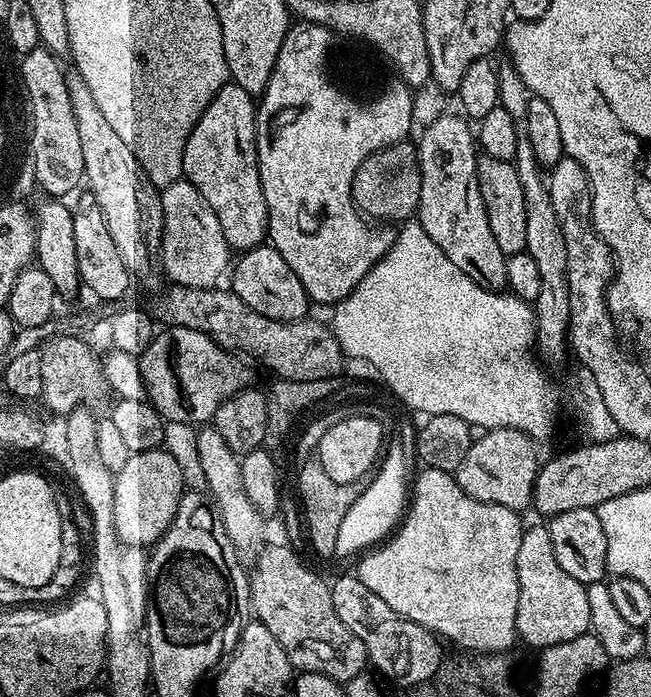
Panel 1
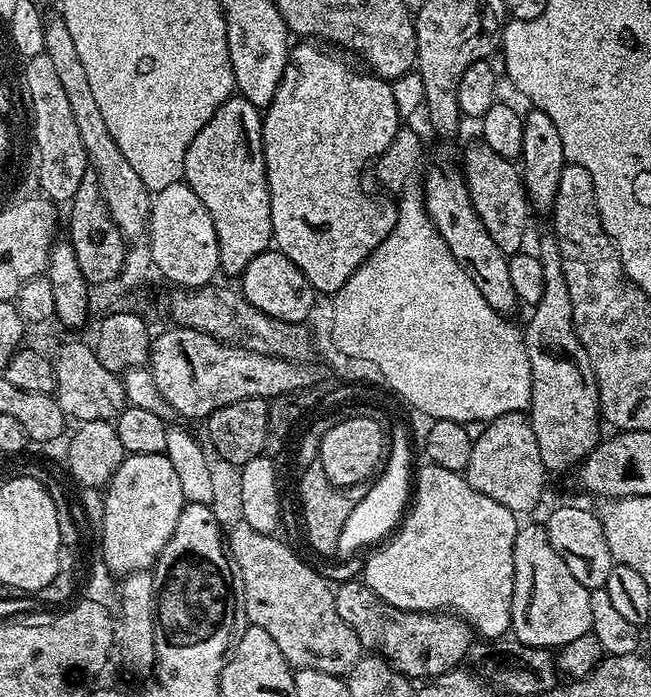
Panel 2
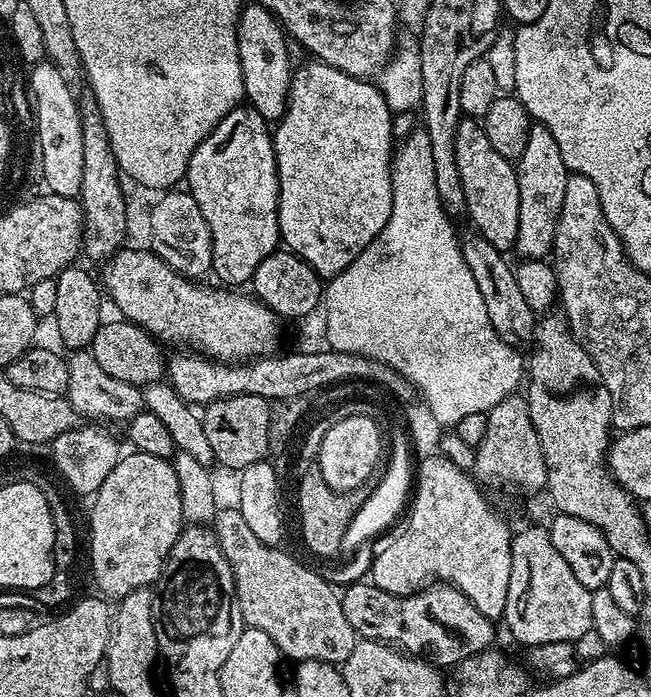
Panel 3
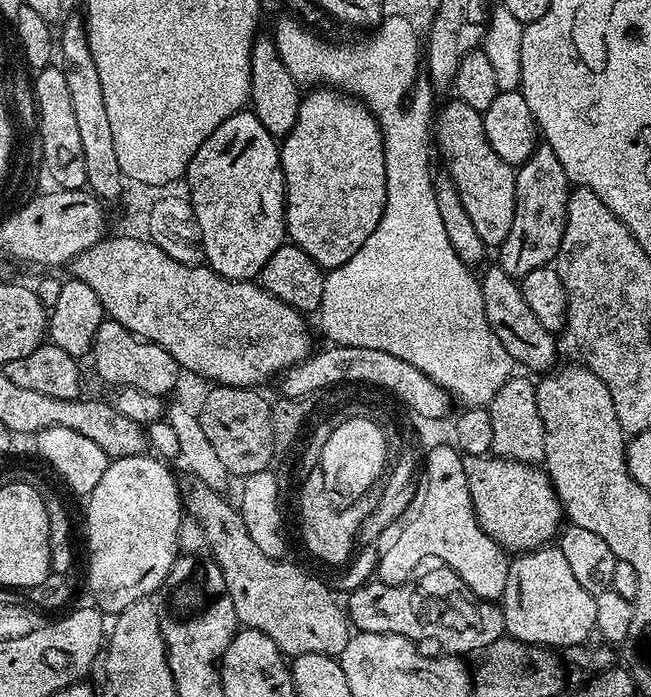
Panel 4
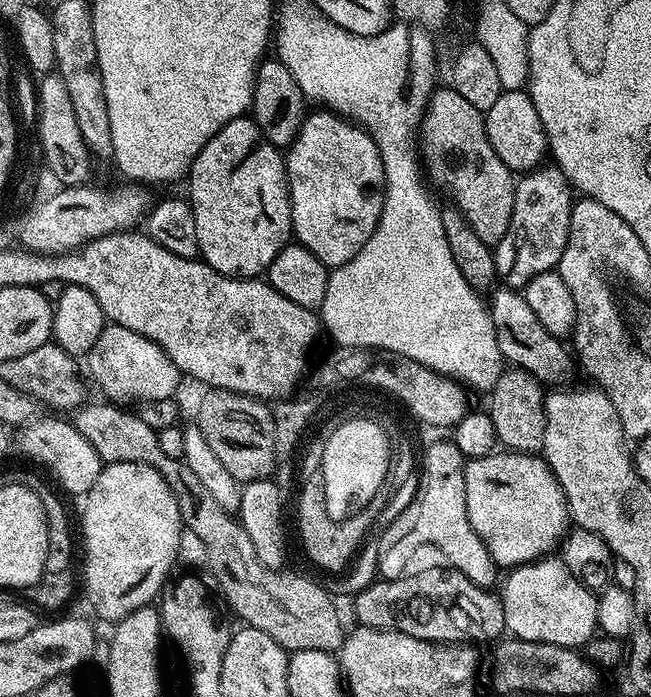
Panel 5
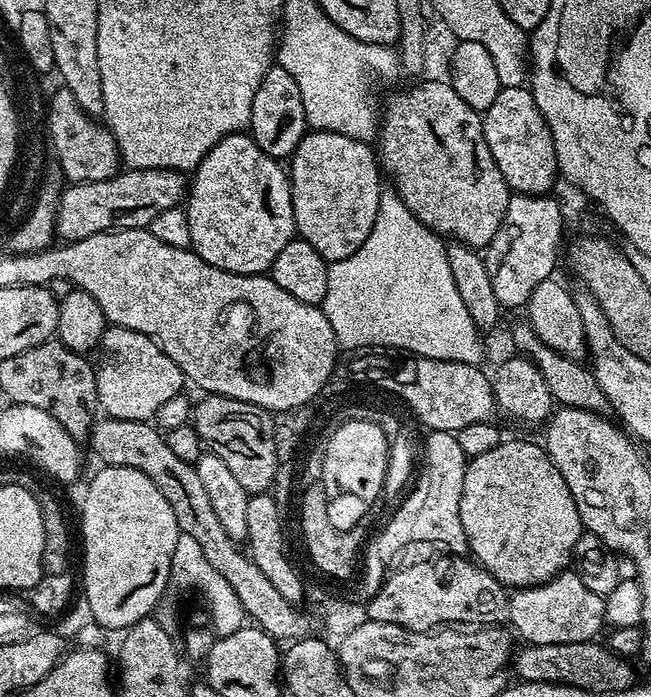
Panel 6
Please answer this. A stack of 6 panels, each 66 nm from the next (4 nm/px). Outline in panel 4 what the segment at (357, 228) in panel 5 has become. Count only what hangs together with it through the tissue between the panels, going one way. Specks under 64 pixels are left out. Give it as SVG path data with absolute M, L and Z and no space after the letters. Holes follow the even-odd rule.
M332 90L309 92L312 93L309 96L307 93L300 101L294 126L279 145L286 193L284 222L291 243L306 250L321 268L331 270L342 266L342 262L350 262L350 258L362 250L362 242L374 234L374 226L378 226L382 218L386 206L384 135L380 133L376 117L355 99L345 98Z

